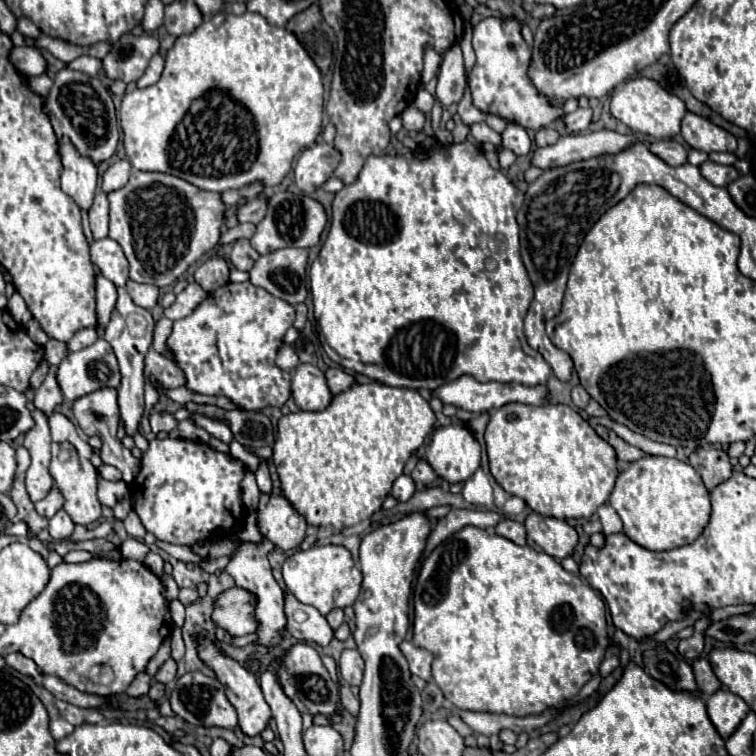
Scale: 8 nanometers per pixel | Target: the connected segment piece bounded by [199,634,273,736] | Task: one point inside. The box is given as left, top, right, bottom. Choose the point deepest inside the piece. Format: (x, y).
(242, 689)

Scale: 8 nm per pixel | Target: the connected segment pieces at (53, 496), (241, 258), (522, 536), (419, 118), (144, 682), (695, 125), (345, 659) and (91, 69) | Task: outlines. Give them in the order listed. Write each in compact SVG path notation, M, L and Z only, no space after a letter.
M55 488L47 494L47 498L35 502L35 510L37 510L43 518L47 518L47 520L53 518L55 512L59 512L61 508L63 508L63 498L61 498L59 490L55 490Z
M241 238L233 244L233 252L231 252L231 262L237 270L245 270L249 272L251 266L255 264L255 260L259 258L259 254L253 250L253 246L249 244L249 240Z
M505 518L503 522L499 522L499 524L495 526L495 530L497 530L499 536L503 536L503 538L507 538L507 540L519 544L519 546L525 546L525 544L527 544L527 532L525 532L525 526L519 524L519 522L515 522L515 520Z
M411 104L403 114L401 114L401 120L403 120L403 128L405 130L421 130L423 126L425 126L425 114L415 106L415 104Z
M145 672L143 674L137 674L135 680L131 682L131 686L127 688L127 696L133 696L133 698L145 696L149 692L149 686L151 686L151 678Z
M687 112L681 122L681 136L683 140L701 152L735 152L737 150L737 138L729 134L727 130L715 126L703 116L697 116L693 112Z
M343 650L339 660L339 674L349 686L359 686L363 678L363 658L357 650Z
M83 54L83 56L75 58L73 62L69 62L67 66L69 66L71 70L83 72L83 74L87 74L87 76L95 76L95 74L101 70L101 60L99 60L99 58L93 58L93 56Z

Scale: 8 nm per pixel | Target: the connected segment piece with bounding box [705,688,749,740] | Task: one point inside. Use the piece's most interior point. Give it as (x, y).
(726, 710)

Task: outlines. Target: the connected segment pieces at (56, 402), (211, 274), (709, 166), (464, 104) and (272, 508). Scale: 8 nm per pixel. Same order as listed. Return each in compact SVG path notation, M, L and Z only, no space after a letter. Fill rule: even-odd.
M50 366L45 380L35 390L33 404L35 404L37 410L45 412L47 416L54 411L56 406L59 406L63 402L63 394L59 390L59 385L56 380L57 369L57 366Z
M209 256L195 270L195 282L203 286L207 292L215 292L217 288L229 282L229 266L221 256Z
M711 160L703 162L703 164L699 166L699 170L701 170L703 178L707 178L711 184L723 186L723 188L729 186L735 178L739 178L735 166L723 166L723 164L715 164L715 162L711 162Z
M469 90L465 92L463 100L457 104L457 114L459 114L461 122L467 124L467 126L477 124L477 122L483 122L485 116L487 116L487 114L483 114L481 110L477 110L477 108L471 104L471 94L469 94Z
M261 494L259 528L263 536L277 548L289 552L301 546L307 534L307 520L283 496Z

